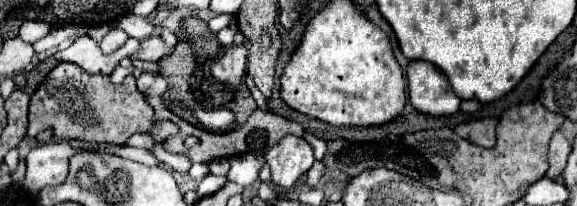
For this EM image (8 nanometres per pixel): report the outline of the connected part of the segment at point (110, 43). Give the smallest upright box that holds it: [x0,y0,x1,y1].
[100,28,128,54]

